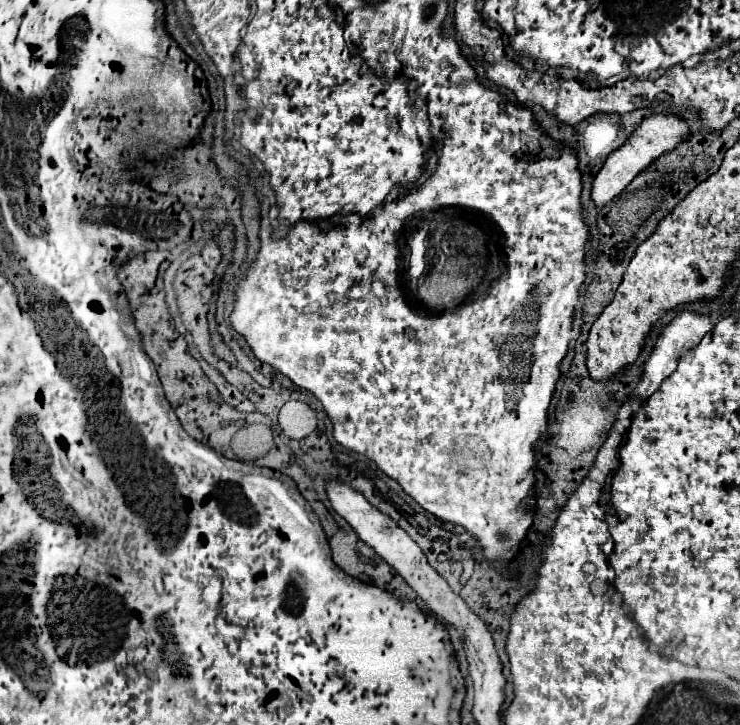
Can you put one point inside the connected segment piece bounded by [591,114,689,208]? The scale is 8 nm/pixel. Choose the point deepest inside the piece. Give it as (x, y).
(658, 134)

